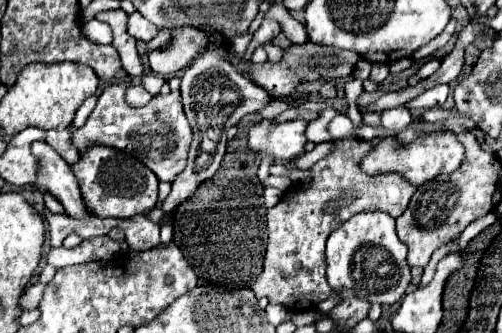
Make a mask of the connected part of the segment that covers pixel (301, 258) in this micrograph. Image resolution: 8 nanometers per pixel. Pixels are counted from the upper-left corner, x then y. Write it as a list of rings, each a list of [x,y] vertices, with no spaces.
[[[334,108],[322,110],[322,114],[308,124],[306,138],[308,142],[322,144],[332,142],[334,148],[328,156],[318,160],[310,170],[310,182],[292,186],[284,192],[280,202],[266,212],[266,256],[260,278],[254,282],[252,290],[258,298],[266,296],[272,304],[284,304],[286,308],[312,308],[320,300],[326,300],[334,294],[334,288],[326,282],[326,258],[324,246],[330,236],[344,220],[358,212],[380,210],[398,218],[416,186],[398,178],[398,174],[380,174],[368,176],[360,170],[362,158],[372,152],[376,142],[362,142],[356,136],[332,138],[328,134],[328,124],[334,118]]]

